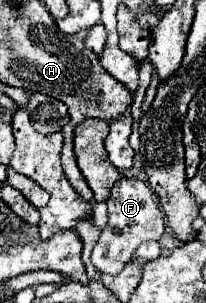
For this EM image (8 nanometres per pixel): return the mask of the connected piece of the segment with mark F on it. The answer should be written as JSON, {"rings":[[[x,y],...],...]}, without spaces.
{"rings":[[[122,179],[112,191],[108,205],[108,223],[100,233],[100,239],[92,251],[92,263],[100,273],[116,275],[120,273],[136,253],[136,249],[146,241],[158,241],[164,233],[164,215],[158,207],[156,195],[144,181],[138,179]]]}

